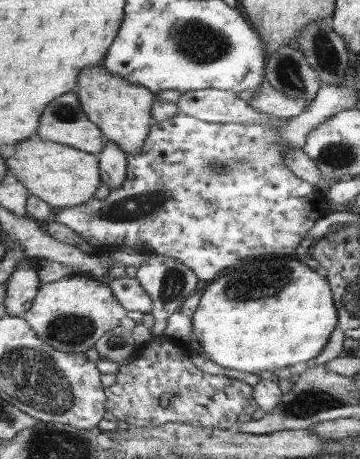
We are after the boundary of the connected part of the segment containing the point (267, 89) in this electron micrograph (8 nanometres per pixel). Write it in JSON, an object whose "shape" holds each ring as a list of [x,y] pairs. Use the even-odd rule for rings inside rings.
{"shape":[[[267,78],[263,86],[260,87],[260,91],[254,94],[248,101],[254,108],[268,113],[268,115],[287,119],[304,114],[310,108],[311,102],[308,99],[292,99],[286,93],[277,91]]]}

